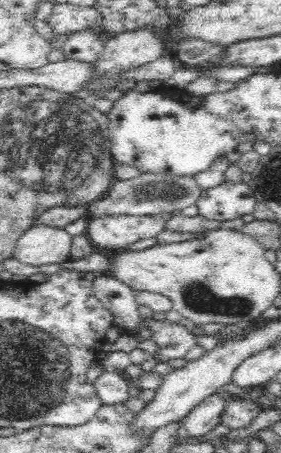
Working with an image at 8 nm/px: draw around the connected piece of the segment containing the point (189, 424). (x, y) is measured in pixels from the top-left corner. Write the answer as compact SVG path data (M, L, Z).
M215 392L183 419L183 427L191 437L207 436L221 423L225 407L227 402L219 396L219 392Z

